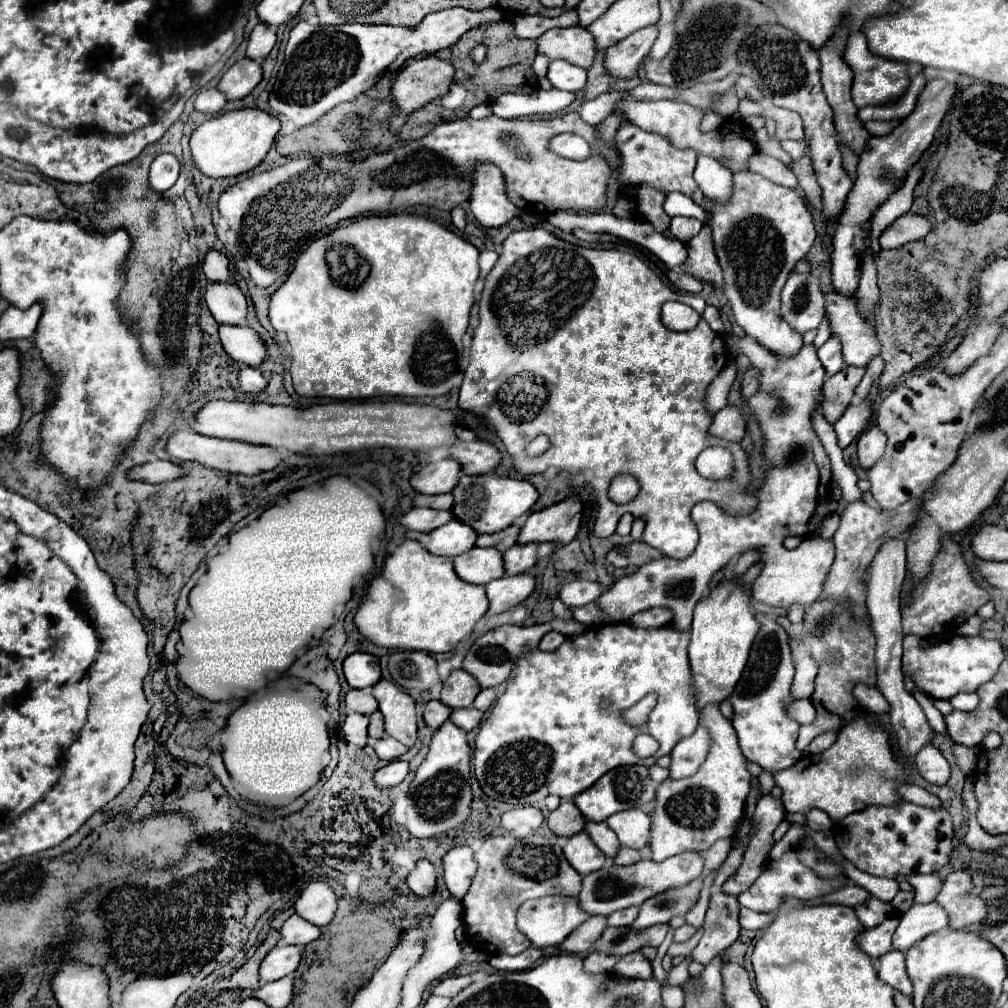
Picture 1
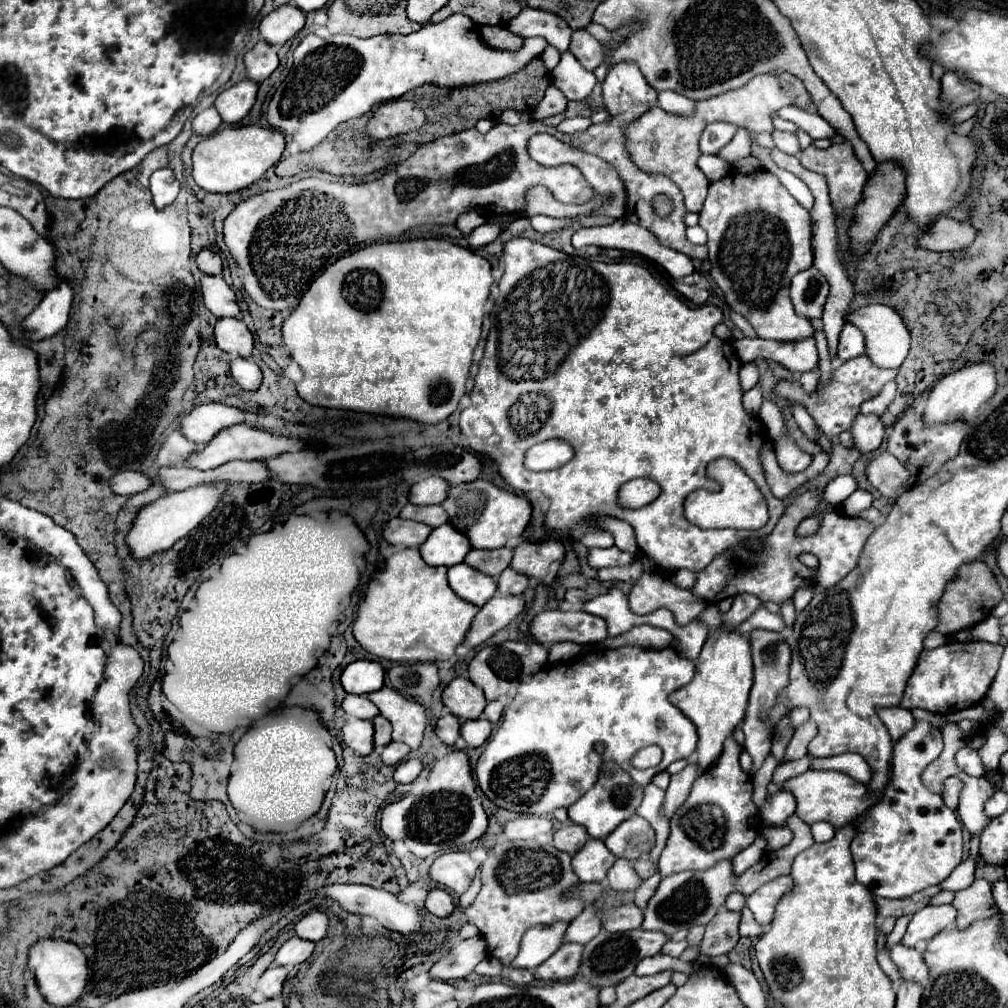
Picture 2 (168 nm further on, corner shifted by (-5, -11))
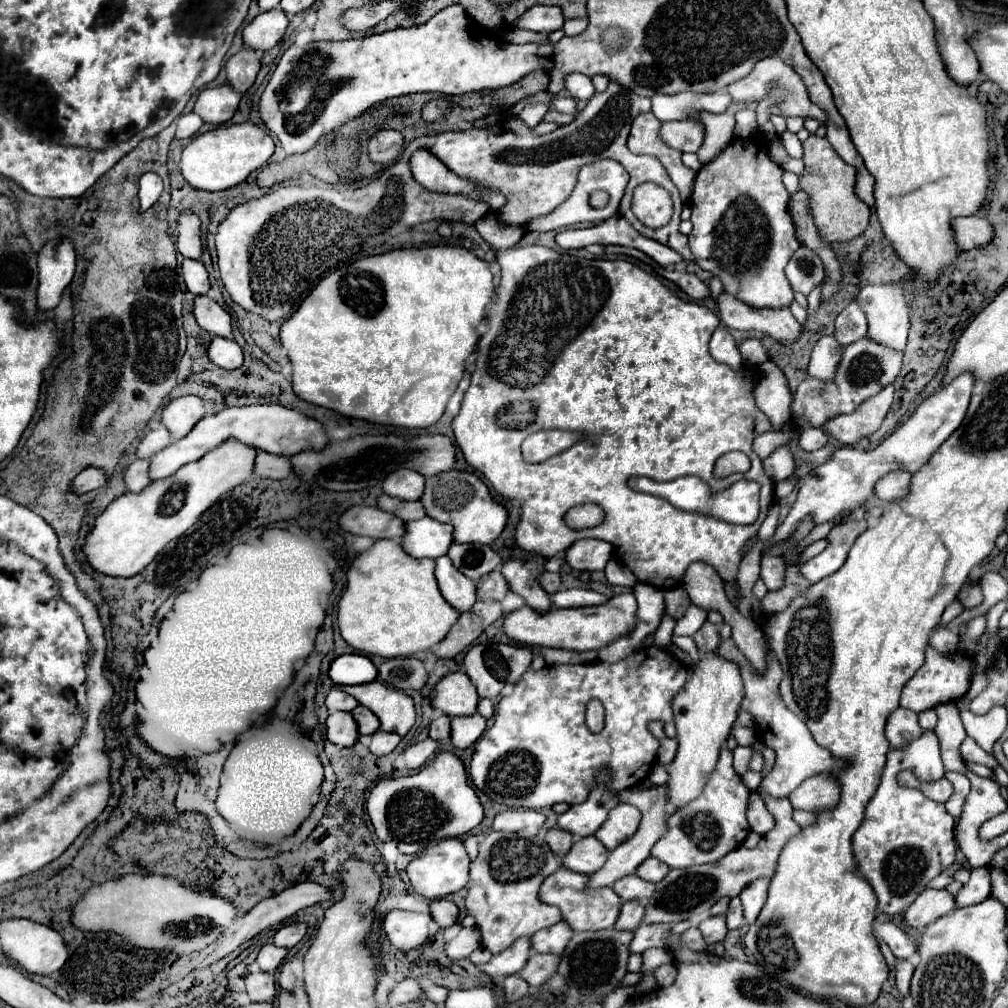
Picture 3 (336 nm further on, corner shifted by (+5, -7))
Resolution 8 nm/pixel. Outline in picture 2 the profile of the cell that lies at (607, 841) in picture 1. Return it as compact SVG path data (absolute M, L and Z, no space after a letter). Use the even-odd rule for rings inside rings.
M616 859L606 875L606 885L616 891L632 893L640 883L642 883L642 879L636 875L636 871L628 859Z

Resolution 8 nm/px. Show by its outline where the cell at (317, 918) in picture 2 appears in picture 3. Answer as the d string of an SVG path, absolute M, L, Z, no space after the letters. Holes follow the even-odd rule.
M292 923L292 925L286 925L282 927L276 935L274 935L274 945L276 947L286 947L286 949L292 949L294 945L298 945L304 935L306 935L306 923Z

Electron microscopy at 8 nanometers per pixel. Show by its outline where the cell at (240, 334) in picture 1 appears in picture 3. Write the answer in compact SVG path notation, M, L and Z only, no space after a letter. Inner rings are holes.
M196 295L194 297L194 317L198 325L208 331L212 337L226 337L232 339L232 319L230 313L224 311L214 299L208 295Z

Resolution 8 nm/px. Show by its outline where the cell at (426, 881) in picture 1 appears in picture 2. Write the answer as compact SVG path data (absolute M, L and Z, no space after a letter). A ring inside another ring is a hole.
M436 887L436 889L432 889L432 891L428 893L428 897L426 897L426 909L428 909L432 915L446 917L446 915L450 915L452 909L454 909L452 897L450 897L444 889Z

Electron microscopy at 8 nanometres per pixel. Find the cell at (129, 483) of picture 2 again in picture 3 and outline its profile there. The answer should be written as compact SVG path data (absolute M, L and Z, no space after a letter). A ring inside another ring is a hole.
M88 467L88 469L80 471L80 473L72 479L72 491L78 493L78 495L80 495L80 493L88 493L88 491L92 491L92 489L102 487L104 481L106 481L104 471L94 469L94 467Z

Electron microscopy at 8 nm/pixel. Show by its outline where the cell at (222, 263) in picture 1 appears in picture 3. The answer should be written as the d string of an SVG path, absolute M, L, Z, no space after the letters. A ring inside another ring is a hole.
M182 211L178 217L178 239L176 247L184 257L200 259L202 241L200 241L200 219L192 211Z

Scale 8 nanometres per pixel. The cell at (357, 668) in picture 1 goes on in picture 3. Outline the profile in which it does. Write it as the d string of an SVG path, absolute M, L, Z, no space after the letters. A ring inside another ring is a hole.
M358 653L352 655L340 655L330 665L330 679L336 685L360 685L370 683L376 679L376 667L374 663Z

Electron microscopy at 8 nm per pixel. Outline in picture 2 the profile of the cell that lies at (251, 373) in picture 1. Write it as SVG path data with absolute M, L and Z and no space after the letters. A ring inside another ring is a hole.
M234 357L230 367L232 367L232 377L234 377L234 381L238 383L240 389L256 391L262 385L262 371L252 359Z

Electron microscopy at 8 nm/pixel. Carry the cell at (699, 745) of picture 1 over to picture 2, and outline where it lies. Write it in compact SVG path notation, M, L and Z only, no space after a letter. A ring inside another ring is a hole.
M690 761L680 773L672 775L672 781L666 789L666 799L664 799L664 815L672 817L672 813L686 801L690 787L694 783L694 779L698 779L698 775L702 773L702 769L698 767L696 761Z

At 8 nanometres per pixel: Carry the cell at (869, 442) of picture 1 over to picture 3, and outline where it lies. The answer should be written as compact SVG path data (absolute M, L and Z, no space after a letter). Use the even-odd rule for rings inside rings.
M894 471L894 475L890 473L882 479L882 483L876 485L876 497L886 503L894 503L896 499L906 497L910 491L910 479L912 475L906 471Z

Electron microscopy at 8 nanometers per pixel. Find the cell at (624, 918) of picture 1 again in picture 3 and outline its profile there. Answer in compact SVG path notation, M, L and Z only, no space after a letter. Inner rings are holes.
M560 867L558 871L554 871L550 877L544 879L542 887L540 887L540 901L554 905L562 911L564 921L572 927L572 931L600 931L600 929L610 929L618 915L620 915L620 907L622 907L622 899L610 889L590 889L586 887L588 877L580 875L580 873L572 873L566 867Z

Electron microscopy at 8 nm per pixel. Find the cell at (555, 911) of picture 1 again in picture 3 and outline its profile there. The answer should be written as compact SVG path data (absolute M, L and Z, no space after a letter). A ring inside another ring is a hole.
M518 939L516 943L512 943L512 947L508 947L506 951L494 955L488 963L478 965L478 969L494 979L502 979L508 975L516 975L524 963L530 957L530 939Z

